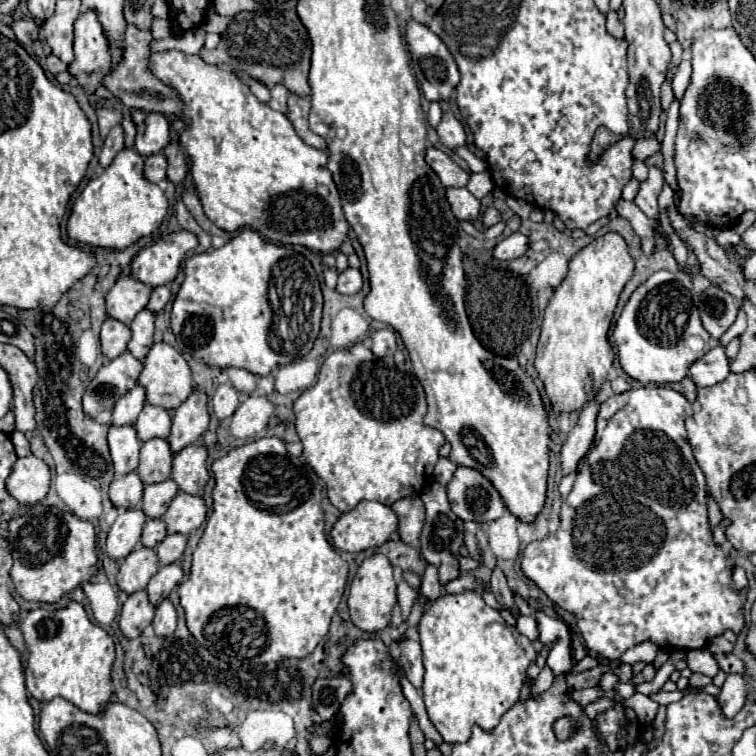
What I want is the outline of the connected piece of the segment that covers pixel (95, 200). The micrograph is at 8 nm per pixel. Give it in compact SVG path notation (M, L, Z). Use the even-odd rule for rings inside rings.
M122 150L116 154L114 162L102 170L96 180L90 180L74 200L66 224L68 238L86 246L124 250L142 236L150 236L154 230L158 230L166 218L168 200L156 184L142 178L142 168L144 158L136 150Z

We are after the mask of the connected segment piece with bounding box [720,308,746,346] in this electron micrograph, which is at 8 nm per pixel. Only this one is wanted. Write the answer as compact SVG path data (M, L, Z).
M740 308L740 310L738 310L738 316L736 316L736 320L734 320L734 324L732 324L724 334L722 334L720 344L726 346L734 336L740 336L744 330L746 330L746 314L744 314L744 310Z

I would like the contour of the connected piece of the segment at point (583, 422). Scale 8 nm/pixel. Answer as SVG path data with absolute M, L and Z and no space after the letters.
M588 402L580 410L578 424L568 434L566 442L560 450L560 462L562 462L562 476L568 476L576 470L578 462L586 456L594 442L594 428L596 428L596 414L598 414L598 402Z

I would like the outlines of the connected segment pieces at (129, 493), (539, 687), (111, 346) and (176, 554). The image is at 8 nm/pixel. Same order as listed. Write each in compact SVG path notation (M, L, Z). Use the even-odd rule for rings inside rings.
M132 472L126 476L116 476L110 484L108 496L118 510L132 510L132 508L140 508L142 490L144 490L142 480L138 478L136 472Z
M546 666L546 668L538 674L538 678L536 678L536 684L532 686L532 694L544 694L544 692L552 686L552 680L554 680L554 674L552 674L552 670Z
M108 318L102 324L100 330L100 344L102 344L102 354L112 360L116 356L120 356L126 350L126 342L130 338L130 328L118 320Z
M168 534L158 546L156 546L156 554L158 554L158 562L160 566L178 562L182 552L186 548L186 536L184 534Z

